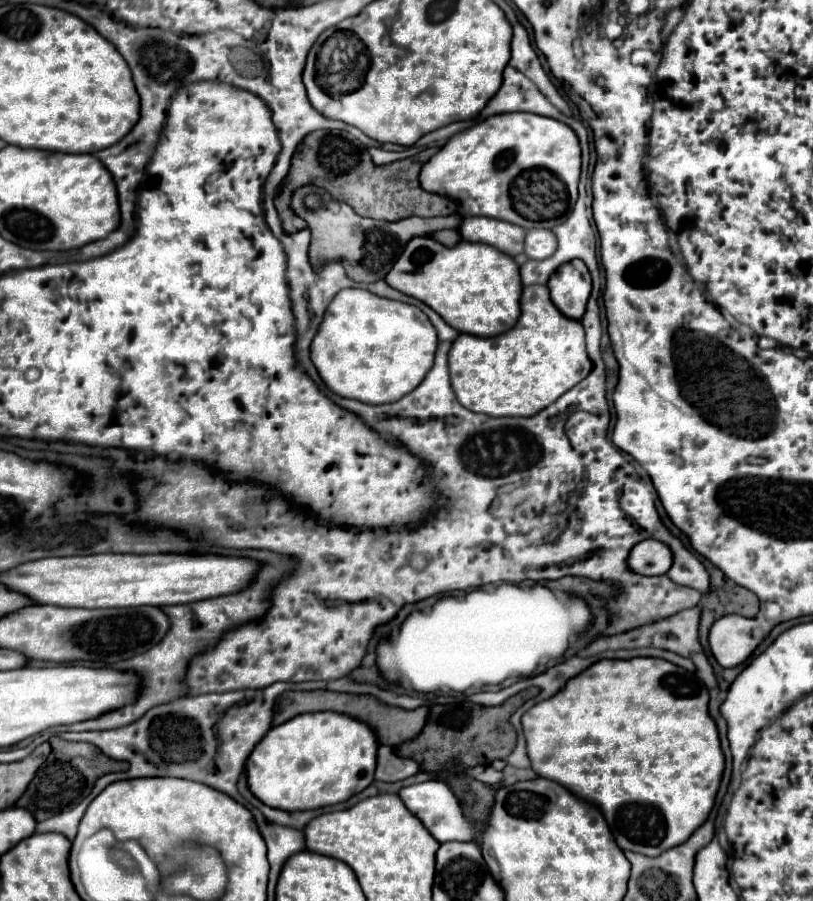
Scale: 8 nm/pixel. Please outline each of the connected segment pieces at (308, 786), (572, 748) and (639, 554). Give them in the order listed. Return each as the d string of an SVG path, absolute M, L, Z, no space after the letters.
M321 711L317 715L297 715L283 725L273 727L253 749L247 759L247 779L253 795L269 807L283 811L305 811L323 805L335 805L351 795L369 787L375 779L377 767L377 739L365 723L349 719L349 715L333 715L333 711Z
M635 657L635 659L627 659L627 661L603 659L599 663L593 663L589 669L579 673L577 677L573 677L555 697L531 707L523 715L521 721L523 721L523 731L527 737L527 753L529 753L533 771L539 777L553 779L553 781L561 783L571 793L597 805L601 809L615 841L619 843L619 847L623 851L635 851L635 853L643 853L649 857L657 857L663 851L687 841L689 835L705 823L705 819L709 817L709 813L713 809L715 795L717 795L721 775L725 769L725 759L723 759L723 751L721 751L721 743L719 743L719 731L717 731L713 717L709 715L709 691L707 691L707 687L695 677L695 673L691 673L679 665L673 665L665 659L653 659L653 657Z
M645 539L631 549L627 563L635 573L663 575L673 565L673 551L657 539Z

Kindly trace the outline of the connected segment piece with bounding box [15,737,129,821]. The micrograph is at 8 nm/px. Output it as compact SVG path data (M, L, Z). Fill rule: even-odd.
M51 737L49 743L53 749L51 755L39 767L39 771L35 773L35 777L29 783L23 797L15 803L17 807L29 809L37 821L45 821L45 819L49 819L65 809L79 805L81 799L91 793L93 783L101 775L111 773L111 771L127 771L127 767L129 767L125 761L109 759L105 753L101 753L91 743L71 743L71 741L63 741L59 737Z

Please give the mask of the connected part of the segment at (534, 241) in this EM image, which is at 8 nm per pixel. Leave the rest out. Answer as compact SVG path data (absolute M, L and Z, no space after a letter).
M533 229L527 231L525 237L525 255L529 259L547 259L557 249L557 237L553 231L545 229Z

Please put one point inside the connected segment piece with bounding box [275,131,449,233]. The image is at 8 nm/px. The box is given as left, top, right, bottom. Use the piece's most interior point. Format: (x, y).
(343, 166)

